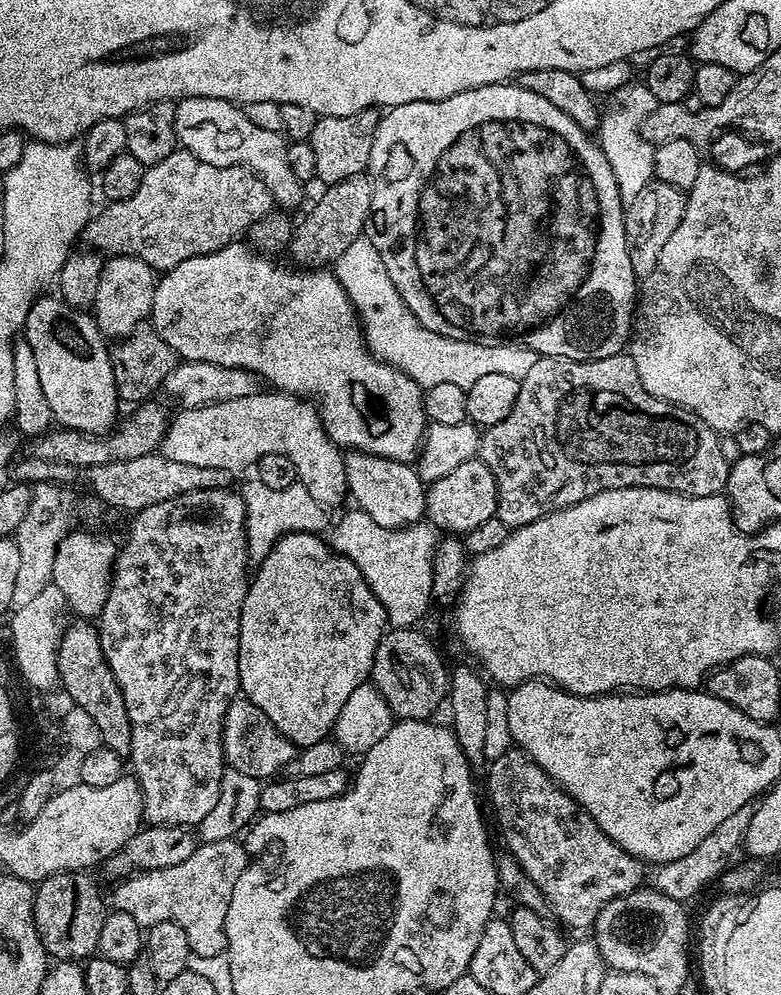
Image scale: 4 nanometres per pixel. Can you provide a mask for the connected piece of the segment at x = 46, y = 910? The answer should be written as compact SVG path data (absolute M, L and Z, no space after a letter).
M87 871L56 872L35 885L32 921L40 935L44 951L53 961L84 962L96 952L98 933L106 915L106 900L100 897Z

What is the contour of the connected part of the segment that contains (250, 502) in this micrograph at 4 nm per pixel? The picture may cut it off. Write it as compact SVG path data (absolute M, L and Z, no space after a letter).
M258 479L249 480L249 484L242 488L242 495L248 530L248 555L253 561L265 560L274 545L291 532L320 534L324 527L329 527L329 509L314 502L314 498L310 498L308 491L299 482L286 486L286 490L270 490L270 486L262 486Z

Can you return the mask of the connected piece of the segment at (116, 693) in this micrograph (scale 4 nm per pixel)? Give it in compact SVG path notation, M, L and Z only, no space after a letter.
M84 618L73 619L73 624L60 633L60 645L56 651L56 665L60 675L58 684L68 691L75 707L86 710L102 734L102 745L127 757L132 751L132 727L126 714L126 702L106 658L102 654L100 634L95 623Z

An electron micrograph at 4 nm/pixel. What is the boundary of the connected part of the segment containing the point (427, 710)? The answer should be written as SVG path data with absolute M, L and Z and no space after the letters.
M419 627L392 628L385 631L378 642L378 650L374 654L372 663L371 683L377 692L386 700L393 717L400 720L428 720L439 710L448 698L449 665L444 665L438 649L432 645L432 640L424 632L419 632Z

